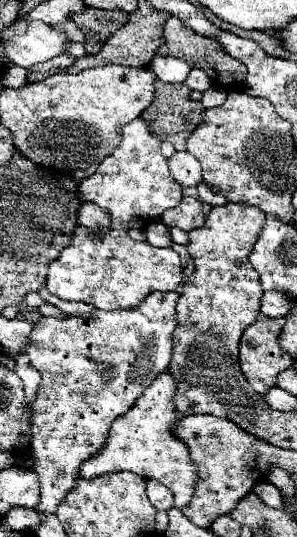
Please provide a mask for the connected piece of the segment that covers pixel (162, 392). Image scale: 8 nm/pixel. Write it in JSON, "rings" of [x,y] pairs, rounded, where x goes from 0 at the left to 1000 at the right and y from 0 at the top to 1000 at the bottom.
{"rings":[[[566,693],[539,696],[539,704],[525,704],[512,719],[498,719],[498,726],[485,726],[485,734],[451,749],[431,771],[377,790],[350,838],[337,838],[337,845],[276,864],[269,890],[316,890],[330,883],[431,875],[492,894],[512,890],[566,905],[593,927],[586,942],[620,946],[646,927],[646,912],[660,901],[660,868],[646,868],[626,831],[572,801],[579,786],[593,786],[599,775],[593,764],[579,764],[586,730],[593,711],[579,711],[579,700]]]}

